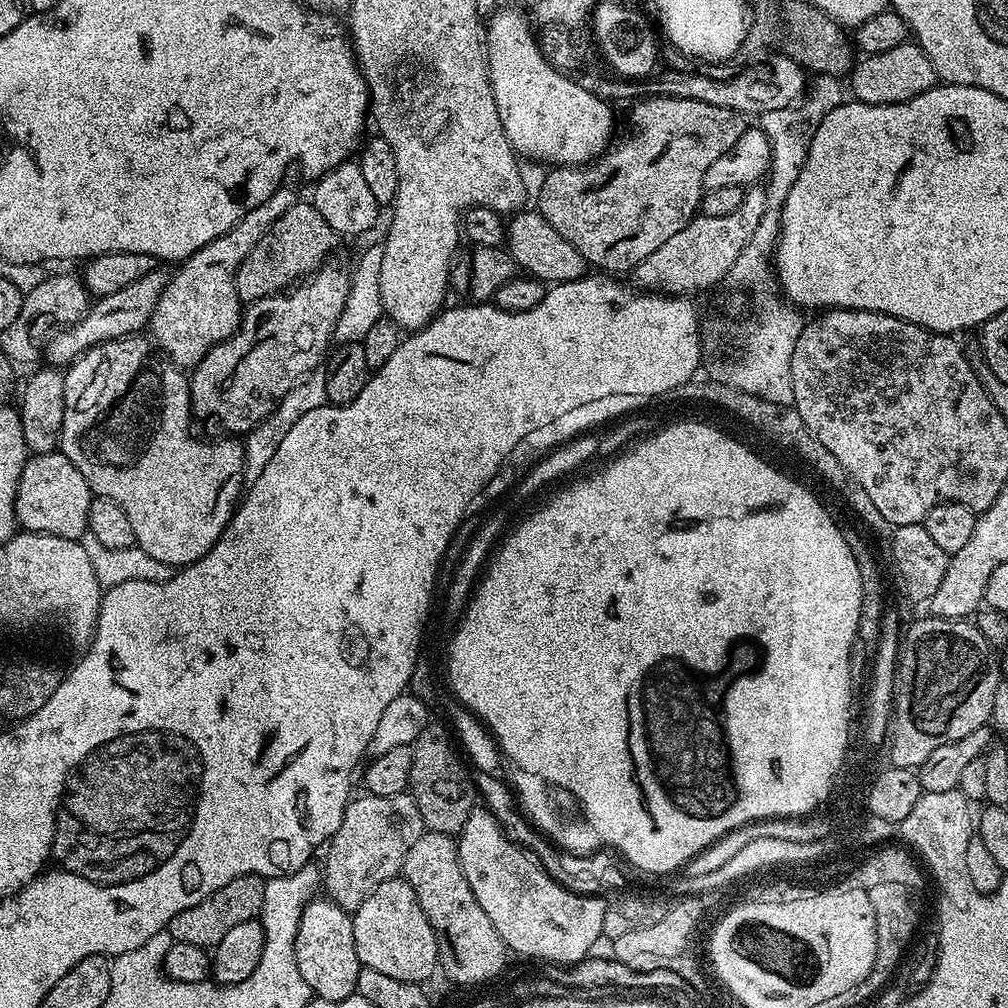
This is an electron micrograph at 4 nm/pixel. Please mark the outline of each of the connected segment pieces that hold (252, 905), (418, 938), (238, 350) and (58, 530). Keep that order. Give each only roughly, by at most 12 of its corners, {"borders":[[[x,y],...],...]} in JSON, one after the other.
{"borders":[[[242,874],[174,914],[175,942],[215,948],[261,915],[262,876]],[[407,880],[351,913],[363,967],[423,985],[438,942]],[[332,258],[251,301],[191,369],[193,417],[247,434],[329,355]],[[63,452],[24,462],[16,519],[25,532],[80,540],[92,487]]]}

